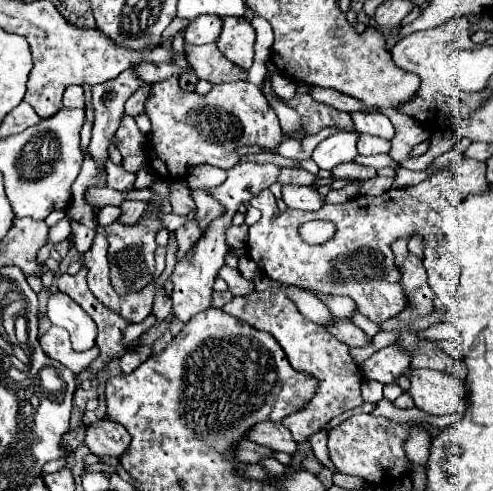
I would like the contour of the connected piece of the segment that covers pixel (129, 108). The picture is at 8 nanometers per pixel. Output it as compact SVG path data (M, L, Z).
M149 83L141 85L141 89L137 89L137 93L133 93L133 95L125 101L125 111L131 113L133 117L139 115L139 113L143 113L143 109L145 109L145 101L147 101L147 97L149 97L149 89L151 89Z

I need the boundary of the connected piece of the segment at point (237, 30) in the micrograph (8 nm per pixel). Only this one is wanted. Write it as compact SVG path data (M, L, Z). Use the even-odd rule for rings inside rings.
M225 17L223 19L223 33L217 41L219 51L233 61L241 69L249 69L253 65L253 43L255 43L255 29L249 21L239 17Z

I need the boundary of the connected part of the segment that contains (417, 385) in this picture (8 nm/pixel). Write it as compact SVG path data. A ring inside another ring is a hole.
M413 369L409 377L409 395L417 409L429 415L465 413L467 391L449 373L433 369Z

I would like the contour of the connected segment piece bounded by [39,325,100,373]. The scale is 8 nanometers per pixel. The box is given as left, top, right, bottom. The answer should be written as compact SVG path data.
M55 325L45 335L41 335L39 341L41 341L43 351L51 359L63 363L73 373L81 373L83 369L87 369L100 352L97 346L92 347L90 353L77 353L77 351L73 351L71 341L69 341L69 333L65 333L63 327L55 327Z

